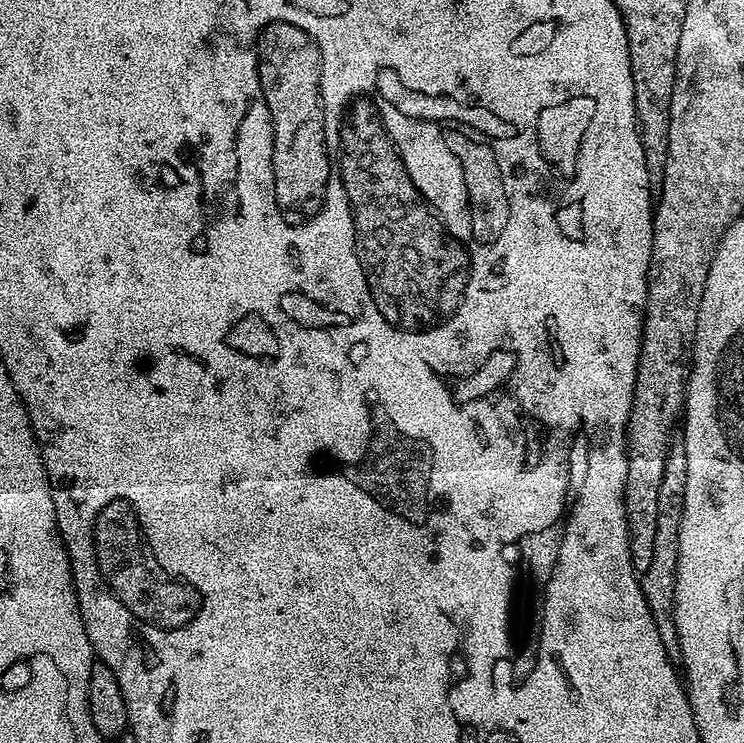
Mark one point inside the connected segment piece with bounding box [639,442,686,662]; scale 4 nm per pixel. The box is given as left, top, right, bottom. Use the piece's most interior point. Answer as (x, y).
(658, 583)

